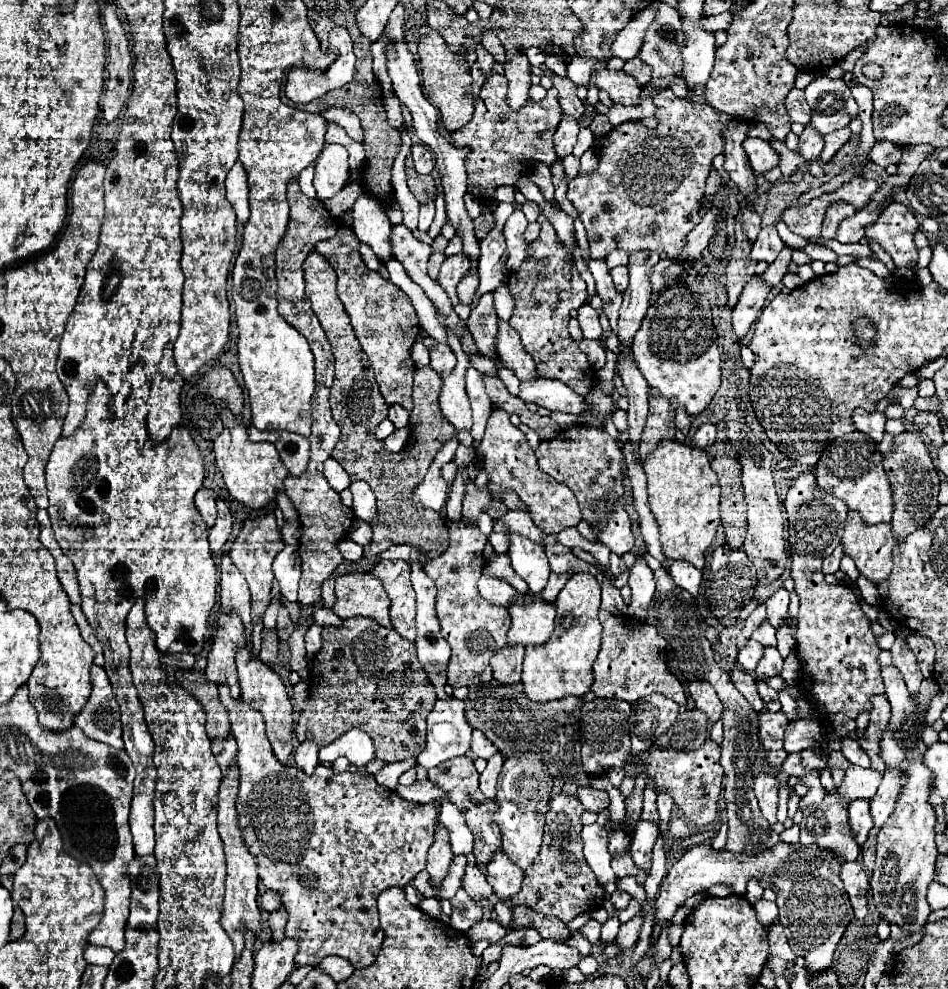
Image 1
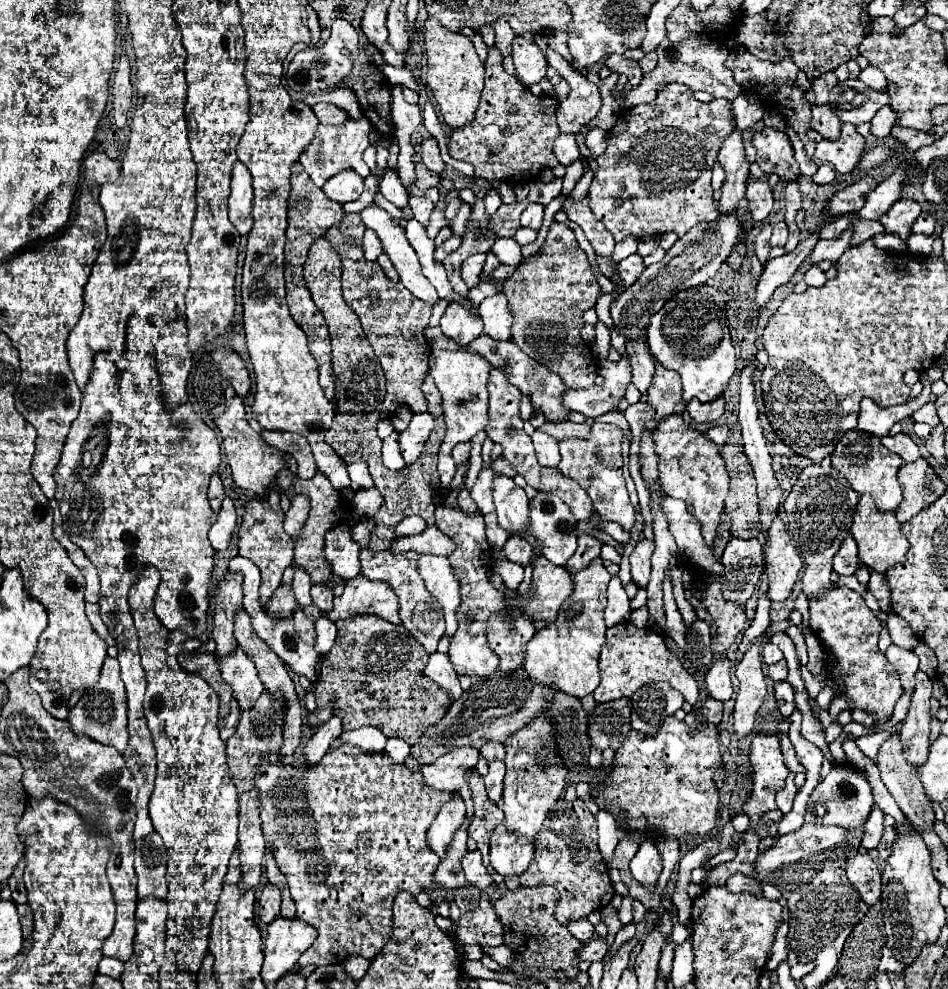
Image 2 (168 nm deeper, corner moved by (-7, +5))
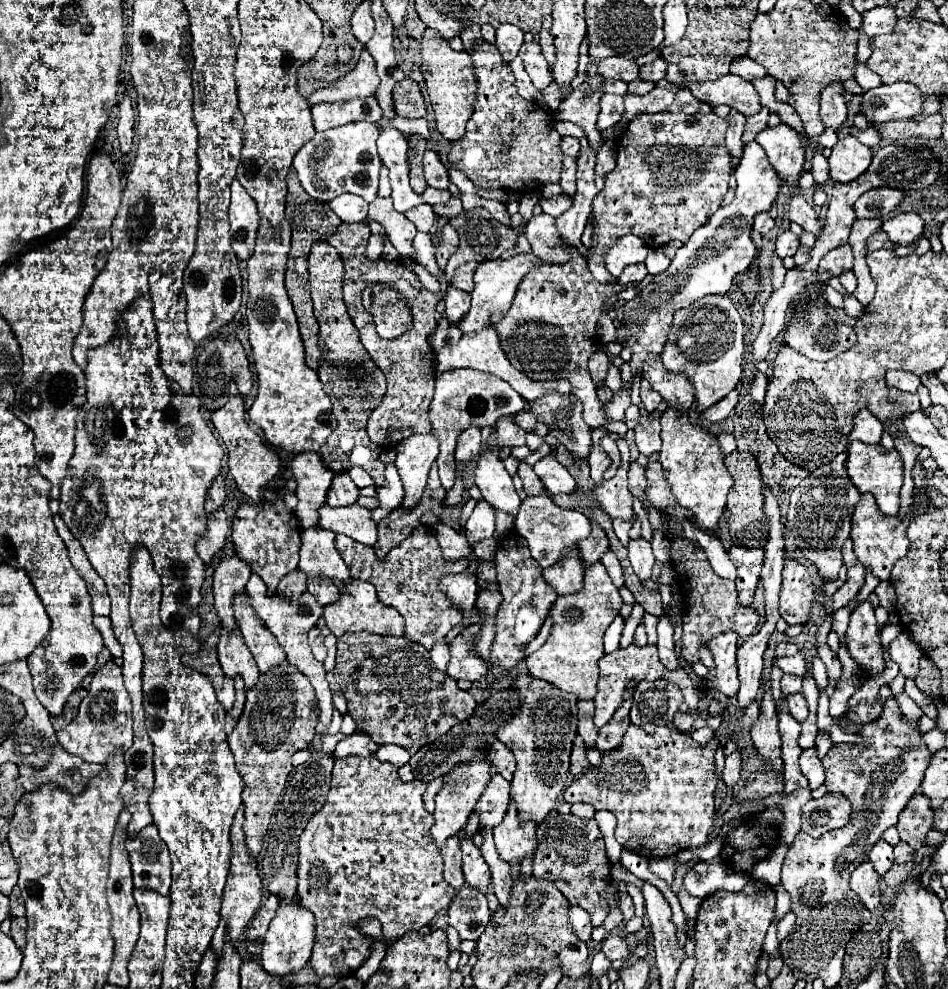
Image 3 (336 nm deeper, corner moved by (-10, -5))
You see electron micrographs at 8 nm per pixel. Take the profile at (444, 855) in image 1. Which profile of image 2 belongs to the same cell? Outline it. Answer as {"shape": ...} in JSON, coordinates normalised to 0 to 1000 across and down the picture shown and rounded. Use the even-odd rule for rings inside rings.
{"shape":[[[480,803],[474,811],[469,811],[461,821],[450,841],[450,853],[463,868],[469,868],[469,857],[474,855],[480,839],[486,835],[488,827],[491,827],[491,813],[484,803]]]}

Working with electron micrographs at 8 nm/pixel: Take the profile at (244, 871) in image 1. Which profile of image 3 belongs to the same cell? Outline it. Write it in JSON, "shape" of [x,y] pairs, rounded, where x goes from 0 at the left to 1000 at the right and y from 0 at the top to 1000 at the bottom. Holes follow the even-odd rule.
{"shape":[[[300,669],[300,673],[283,677],[283,681],[274,681],[274,690],[259,700],[257,720],[247,740],[241,744],[243,758],[249,766],[249,777],[257,787],[257,799],[255,799],[257,825],[259,825],[257,843],[266,868],[270,868],[276,859],[278,845],[289,825],[293,807],[308,781],[306,772],[308,762],[316,756],[323,756],[333,742],[331,736],[335,724],[329,720],[331,708],[333,708],[331,698],[325,686],[316,681],[310,673]]]}

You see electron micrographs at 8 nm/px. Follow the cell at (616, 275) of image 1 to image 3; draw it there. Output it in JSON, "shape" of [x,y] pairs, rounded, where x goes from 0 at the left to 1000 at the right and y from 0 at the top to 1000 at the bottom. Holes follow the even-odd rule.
{"shape":[[[667,267],[667,269],[658,271],[658,275],[652,281],[652,287],[656,287],[656,289],[660,289],[660,287],[675,287],[681,279],[684,279],[684,275],[681,275],[679,267]]]}

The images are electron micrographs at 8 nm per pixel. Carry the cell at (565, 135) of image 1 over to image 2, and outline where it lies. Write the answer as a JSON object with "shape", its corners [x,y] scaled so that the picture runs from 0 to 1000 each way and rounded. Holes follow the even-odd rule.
{"shape":[[[590,135],[585,146],[583,146],[583,154],[588,158],[588,162],[594,166],[594,168],[600,168],[604,166],[613,156],[609,152],[609,146],[607,146],[607,138],[604,135]]]}

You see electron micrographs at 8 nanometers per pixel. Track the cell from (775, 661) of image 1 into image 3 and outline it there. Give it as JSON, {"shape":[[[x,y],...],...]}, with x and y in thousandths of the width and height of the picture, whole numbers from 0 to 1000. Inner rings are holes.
{"shape":[[[827,681],[825,684],[825,702],[838,702],[844,700],[846,696],[846,684],[835,684],[835,681]]]}

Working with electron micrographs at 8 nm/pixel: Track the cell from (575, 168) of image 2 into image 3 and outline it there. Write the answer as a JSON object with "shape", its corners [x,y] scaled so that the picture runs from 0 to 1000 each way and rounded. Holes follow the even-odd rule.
{"shape":[[[624,77],[618,83],[614,83],[608,91],[601,93],[599,101],[591,105],[586,111],[589,121],[601,121],[618,133],[618,140],[626,151],[631,151],[636,145],[631,131],[629,131],[629,119],[633,113],[631,101],[635,97],[635,79]]]}

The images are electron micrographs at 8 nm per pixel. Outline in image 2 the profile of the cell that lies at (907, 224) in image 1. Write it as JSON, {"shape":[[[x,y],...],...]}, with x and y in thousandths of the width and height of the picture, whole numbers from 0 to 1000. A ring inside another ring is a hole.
{"shape":[[[948,200],[936,214],[934,218],[929,218],[929,226],[934,229],[936,235],[944,235],[948,237],[953,243],[957,243],[961,239],[961,229],[967,222],[967,218],[972,216],[972,208],[961,202],[961,200]]]}

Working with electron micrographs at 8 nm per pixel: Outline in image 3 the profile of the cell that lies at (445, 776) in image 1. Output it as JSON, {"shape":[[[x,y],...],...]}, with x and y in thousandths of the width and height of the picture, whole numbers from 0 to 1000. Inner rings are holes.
{"shape":[[[506,837],[506,843],[511,847],[506,859],[508,866],[513,870],[513,874],[517,876],[519,882],[519,894],[521,894],[521,904],[527,910],[530,916],[536,916],[536,906],[538,906],[538,898],[540,898],[540,880],[538,876],[525,866],[521,851],[519,851],[519,837]]]}

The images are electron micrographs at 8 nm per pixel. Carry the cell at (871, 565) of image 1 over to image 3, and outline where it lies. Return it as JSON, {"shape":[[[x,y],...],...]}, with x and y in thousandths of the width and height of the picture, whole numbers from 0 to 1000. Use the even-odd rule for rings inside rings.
{"shape":[[[909,499],[907,508],[903,510],[903,516],[899,522],[897,544],[901,548],[901,560],[905,562],[905,566],[928,586],[939,586],[939,578],[941,578],[943,570],[958,560],[958,552],[960,552],[956,534],[951,532],[949,524],[928,520],[920,499]]]}

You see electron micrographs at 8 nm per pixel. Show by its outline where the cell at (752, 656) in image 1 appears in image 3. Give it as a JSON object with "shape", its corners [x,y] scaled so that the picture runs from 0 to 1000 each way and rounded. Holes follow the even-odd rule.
{"shape":[[[842,659],[838,663],[819,665],[819,673],[829,681],[840,681],[840,684],[848,684],[852,677],[852,669],[850,669],[850,663],[846,659]]]}

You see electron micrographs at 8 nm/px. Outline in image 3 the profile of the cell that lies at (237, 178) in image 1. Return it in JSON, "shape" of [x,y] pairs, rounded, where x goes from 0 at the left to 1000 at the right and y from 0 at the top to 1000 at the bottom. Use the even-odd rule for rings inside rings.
{"shape":[[[245,184],[245,204],[243,204],[243,231],[245,231],[245,251],[251,261],[262,263],[268,257],[270,233],[272,233],[272,214],[270,204],[257,188]]]}

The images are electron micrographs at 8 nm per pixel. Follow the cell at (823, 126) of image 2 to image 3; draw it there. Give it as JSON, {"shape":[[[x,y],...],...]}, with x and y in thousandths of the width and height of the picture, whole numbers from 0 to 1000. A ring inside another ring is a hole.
{"shape":[[[888,85],[873,87],[867,93],[867,101],[865,101],[865,119],[869,127],[880,133],[884,133],[892,123],[892,103],[888,99],[888,93],[890,93]]]}

